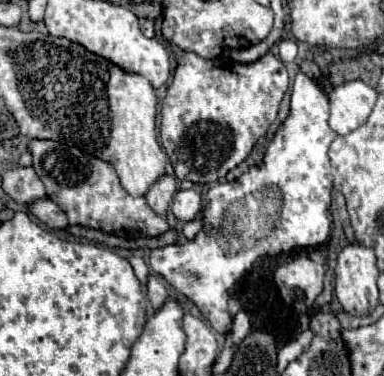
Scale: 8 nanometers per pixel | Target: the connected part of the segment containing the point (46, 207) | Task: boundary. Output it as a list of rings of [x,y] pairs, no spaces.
[[[41,199],[41,201],[35,201],[31,207],[31,213],[43,221],[47,227],[51,229],[67,229],[69,227],[69,221],[67,221],[67,215],[59,209],[59,205],[55,205],[51,199]]]

